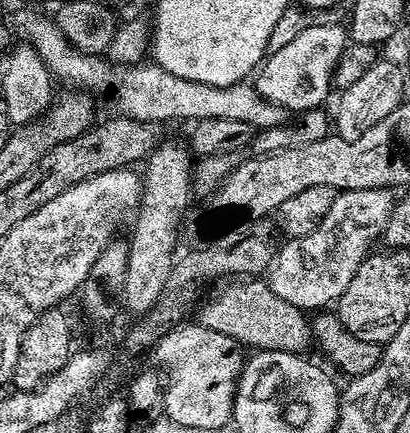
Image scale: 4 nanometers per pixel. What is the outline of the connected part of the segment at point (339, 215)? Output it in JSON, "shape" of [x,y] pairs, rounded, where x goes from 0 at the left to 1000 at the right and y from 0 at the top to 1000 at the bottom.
{"shape":[[[944,434],[822,441],[805,485],[795,485],[795,503],[785,503],[785,513],[776,513],[776,522],[766,522],[766,531],[756,531],[756,540],[715,554],[695,552],[685,573],[680,566],[649,628],[654,658],[661,661],[678,688],[707,697],[707,707],[727,707],[744,716],[759,716],[759,711],[790,716],[798,714],[790,711],[798,702],[817,704],[844,670],[844,661],[854,661],[854,642],[863,642],[888,594],[900,589],[905,573],[898,570],[915,554],[924,557],[934,547],[959,487],[961,453]]]}

